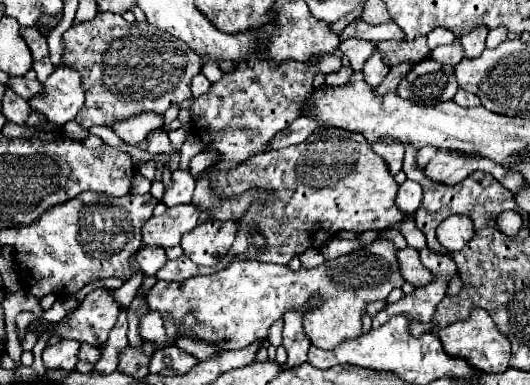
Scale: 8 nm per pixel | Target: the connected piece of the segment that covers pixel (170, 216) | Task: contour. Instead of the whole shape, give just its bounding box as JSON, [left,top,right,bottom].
[143,204,209,246]

